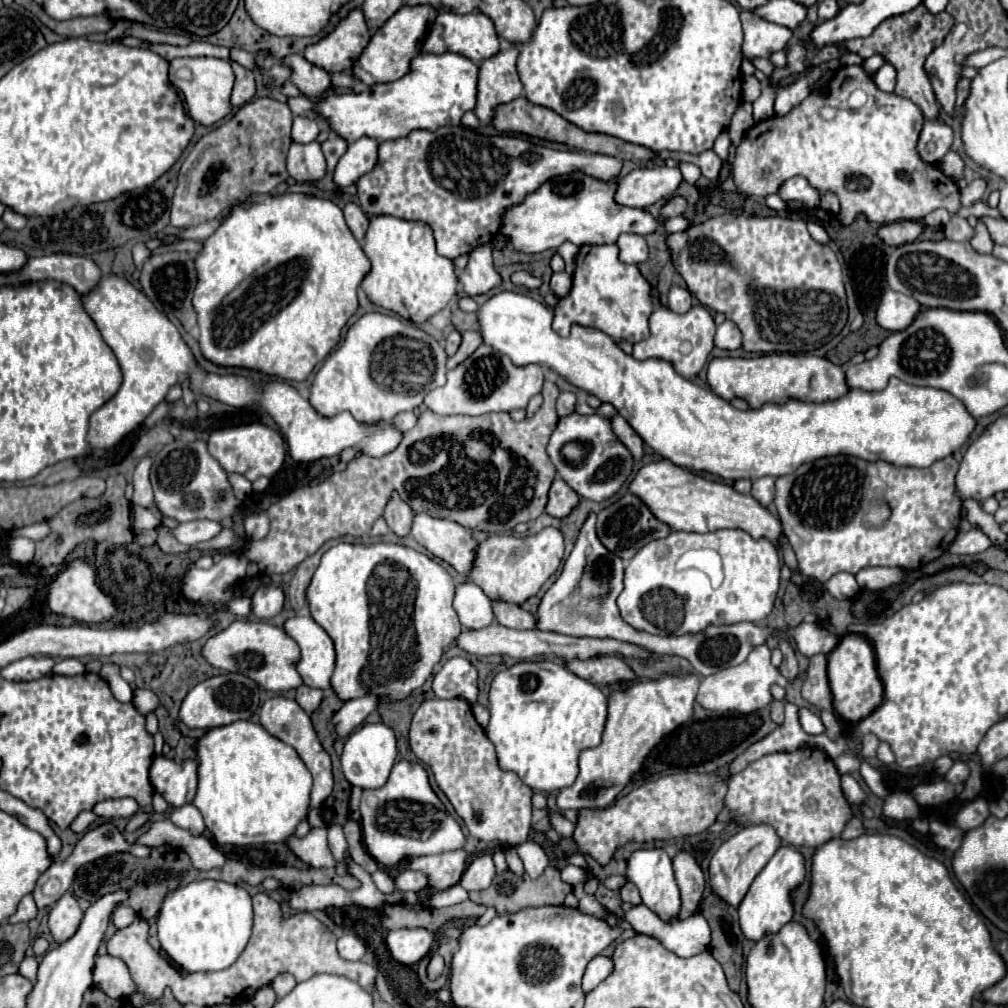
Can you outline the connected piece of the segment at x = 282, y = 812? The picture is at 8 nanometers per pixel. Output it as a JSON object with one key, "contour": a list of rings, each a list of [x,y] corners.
{"contour":[[[238,720],[228,726],[212,728],[198,740],[198,794],[194,806],[200,810],[206,828],[218,844],[248,846],[266,842],[284,842],[296,832],[296,826],[308,818],[312,774],[298,752],[282,740],[270,736],[260,724]]]}

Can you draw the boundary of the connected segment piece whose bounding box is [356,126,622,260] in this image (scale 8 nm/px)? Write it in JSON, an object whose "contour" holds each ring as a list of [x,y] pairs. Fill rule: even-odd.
{"contour":[[[444,126],[436,132],[416,130],[400,140],[386,140],[378,150],[378,164],[372,172],[364,174],[358,186],[358,200],[362,210],[368,216],[388,214],[402,220],[420,220],[434,230],[438,252],[450,260],[456,260],[462,254],[470,254],[476,246],[488,244],[494,240],[502,226],[502,216],[508,208],[520,204],[524,196],[536,192],[540,184],[552,176],[584,172],[598,180],[610,180],[620,174],[622,162],[604,154],[590,152],[570,152],[570,150],[552,150],[546,146],[532,144],[520,136],[484,136],[466,126]]]}

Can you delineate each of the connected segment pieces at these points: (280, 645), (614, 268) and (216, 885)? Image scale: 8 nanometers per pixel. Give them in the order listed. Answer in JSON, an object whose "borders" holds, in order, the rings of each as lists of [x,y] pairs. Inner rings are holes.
{"borders":[[[[232,622],[226,630],[208,638],[202,654],[212,666],[226,672],[240,672],[270,692],[286,692],[302,684],[296,670],[300,658],[298,644],[282,628],[264,622]]],[[[616,244],[582,246],[576,258],[572,292],[566,298],[560,298],[552,328],[560,336],[568,336],[570,326],[578,322],[582,326],[594,326],[606,332],[614,342],[628,340],[636,344],[648,336],[648,318],[652,314],[650,292],[652,286],[640,274],[640,270],[634,264],[620,262]]],[[[194,880],[164,898],[158,914],[162,950],[186,972],[216,972],[232,966],[252,934],[252,898],[238,886],[222,880]]]]}

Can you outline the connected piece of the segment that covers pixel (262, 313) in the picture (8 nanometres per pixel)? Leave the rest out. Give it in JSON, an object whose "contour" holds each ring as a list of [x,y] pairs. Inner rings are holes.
{"contour":[[[248,194],[242,200],[238,200],[232,206],[232,212],[228,218],[214,230],[212,236],[208,236],[202,244],[202,252],[196,256],[196,290],[192,304],[198,314],[198,328],[200,328],[200,350],[202,354],[220,366],[246,366],[252,370],[260,370],[270,376],[278,376],[282,380],[306,380],[314,366],[322,362],[328,352],[336,346],[336,342],[342,336],[344,324],[358,308],[356,288],[360,286],[362,278],[370,272],[370,260],[362,252],[362,246],[356,242],[352,232],[348,230],[342,210],[328,198],[320,196],[306,196],[306,194]]]}

